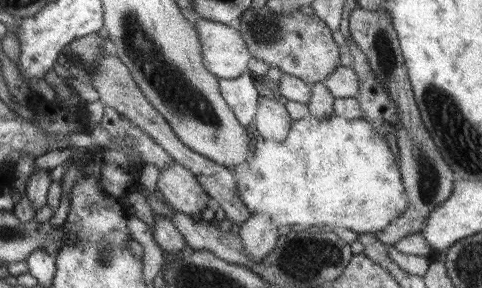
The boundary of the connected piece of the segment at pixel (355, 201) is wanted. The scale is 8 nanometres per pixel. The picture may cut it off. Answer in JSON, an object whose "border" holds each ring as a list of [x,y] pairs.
{"border":[[[333,115],[332,118],[318,119],[309,116],[308,119],[293,121],[293,126],[290,127],[290,132],[283,140],[268,139],[258,137],[256,144],[254,144],[254,150],[250,151],[245,163],[239,164],[232,169],[237,182],[237,191],[241,196],[242,202],[246,203],[249,211],[252,215],[265,214],[270,217],[274,224],[279,227],[279,237],[288,234],[293,228],[306,229],[310,226],[341,226],[356,232],[356,234],[373,234],[382,230],[384,227],[389,226],[389,222],[397,216],[402,216],[403,212],[406,212],[409,198],[405,193],[405,186],[401,175],[401,168],[399,165],[399,159],[392,153],[390,147],[388,147],[388,141],[385,136],[381,135],[378,131],[373,129],[373,126],[364,118],[348,119],[344,117]]]}

